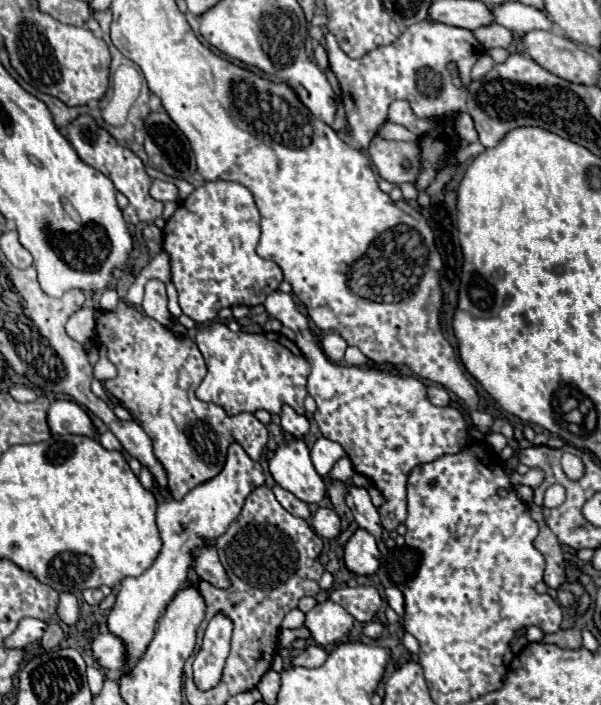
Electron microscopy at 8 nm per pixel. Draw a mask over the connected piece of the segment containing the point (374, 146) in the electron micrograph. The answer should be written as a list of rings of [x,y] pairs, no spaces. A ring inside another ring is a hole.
[[[376,135],[368,145],[368,155],[378,169],[378,175],[394,185],[416,183],[422,169],[418,141],[386,141]]]

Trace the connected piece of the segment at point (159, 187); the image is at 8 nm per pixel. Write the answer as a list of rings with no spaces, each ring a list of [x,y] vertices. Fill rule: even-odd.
[[[154,179],[152,187],[150,187],[150,195],[158,201],[178,201],[178,189],[174,183],[170,181],[160,181],[160,179]]]

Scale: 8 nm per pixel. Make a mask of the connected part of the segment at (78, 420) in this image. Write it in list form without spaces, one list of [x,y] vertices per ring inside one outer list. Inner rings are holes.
[[[56,399],[48,409],[48,425],[52,433],[74,433],[96,439],[96,431],[88,413],[70,399]]]

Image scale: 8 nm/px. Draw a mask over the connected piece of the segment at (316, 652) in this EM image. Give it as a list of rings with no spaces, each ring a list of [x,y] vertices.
[[[310,645],[308,651],[302,651],[292,659],[292,665],[302,665],[302,667],[320,667],[328,659],[328,651],[320,645]]]

